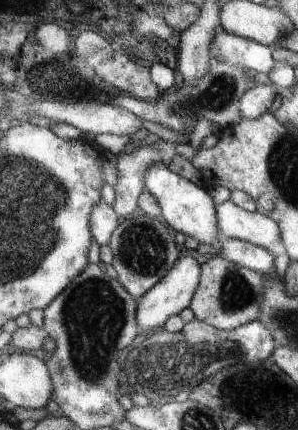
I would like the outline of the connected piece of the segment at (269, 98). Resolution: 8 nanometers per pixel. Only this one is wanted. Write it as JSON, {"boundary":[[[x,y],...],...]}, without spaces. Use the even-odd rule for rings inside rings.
{"boundary":[[[274,84],[252,85],[241,99],[241,117],[245,119],[257,119],[263,114],[269,113],[275,95],[280,94],[280,88]]]}

